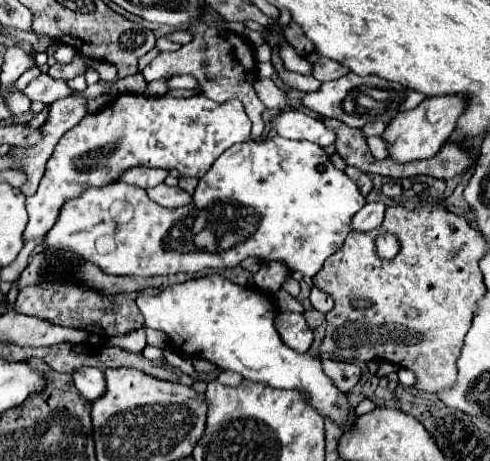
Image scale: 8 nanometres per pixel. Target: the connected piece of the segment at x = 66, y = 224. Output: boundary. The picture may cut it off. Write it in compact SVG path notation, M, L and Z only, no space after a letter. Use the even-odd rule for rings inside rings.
M274 137L238 143L224 151L200 179L192 203L182 209L156 205L144 189L120 181L104 187L88 187L84 193L62 205L56 223L46 233L42 245L44 249L72 251L84 261L98 265L108 275L152 277L180 271L196 273L206 267L236 267L246 257L260 257L264 261L284 261L292 271L300 271L304 277L314 277L324 261L340 249L350 233L348 221L364 205L364 195L358 195L356 183L332 165L320 145ZM194 223L206 223L206 249L200 249L194 243Z

